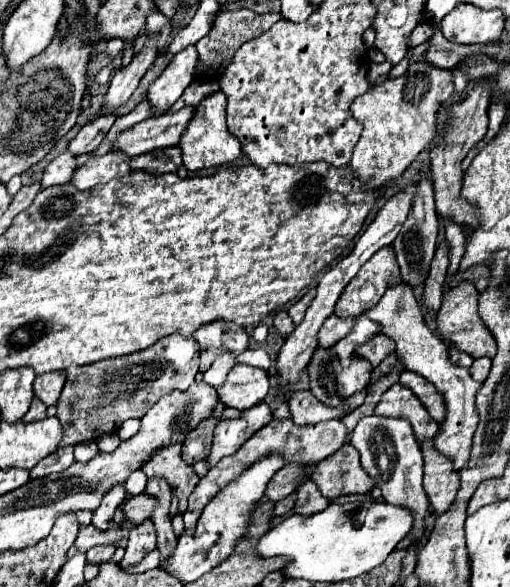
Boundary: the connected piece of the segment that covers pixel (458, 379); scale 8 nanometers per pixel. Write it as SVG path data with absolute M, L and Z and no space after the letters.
M408 285L390 287L382 295L378 305L364 311L362 315L376 321L380 325L380 333L384 333L386 337L390 337L396 343L396 355L398 355L400 363L404 365L404 369L422 375L426 381L430 381L436 387L436 391L444 399L446 417L440 423L440 429L434 435L432 443L438 453L446 455L452 461L454 471L460 471L468 463L468 457L470 457L472 435L478 425L476 393L480 391L482 383L474 381L466 367L458 367L450 361L446 343L434 331L430 331L430 327L426 325L424 315L422 315L422 311L412 295L412 289Z

